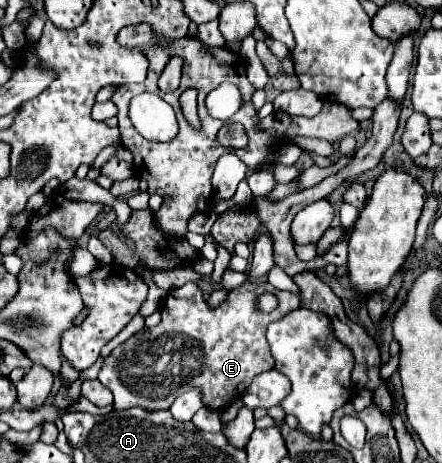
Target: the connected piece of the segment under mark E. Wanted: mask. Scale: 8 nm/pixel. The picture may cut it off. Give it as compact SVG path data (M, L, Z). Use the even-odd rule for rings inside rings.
M246 281L242 287L230 291L226 301L218 309L210 309L202 297L200 287L196 283L186 283L178 289L172 289L166 295L164 305L166 307L162 307L160 311L162 321L152 329L142 329L140 333L132 335L128 341L118 345L98 373L98 377L102 377L102 385L114 393L114 409L118 411L128 407L142 407L148 411L168 409L178 397L178 393L184 393L190 387L202 387L204 405L212 409L222 409L228 403L232 403L232 399L240 399L254 375L274 369L274 359L266 341L268 323L280 321L288 311L298 309L300 297L288 291L280 291L266 281L260 281L258 285L250 285L250 281ZM262 293L274 293L278 297L278 305L274 311L260 313L256 309L258 295Z

